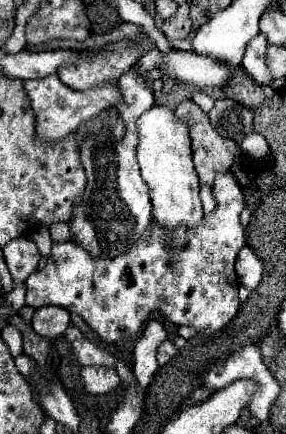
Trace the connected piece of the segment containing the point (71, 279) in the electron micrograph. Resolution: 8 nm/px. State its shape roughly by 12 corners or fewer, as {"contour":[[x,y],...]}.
{"contour":[[244,197],[114,259],[54,243],[26,305],[64,307],[110,345],[152,317],[216,337],[240,307]]}

